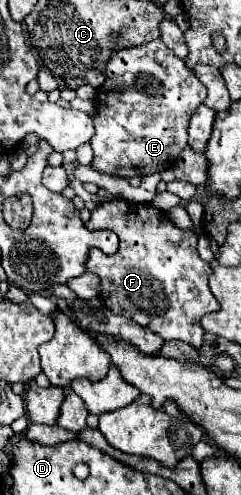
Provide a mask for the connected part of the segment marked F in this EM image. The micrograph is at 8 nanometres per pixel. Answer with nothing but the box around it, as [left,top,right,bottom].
[86,198,220,348]

